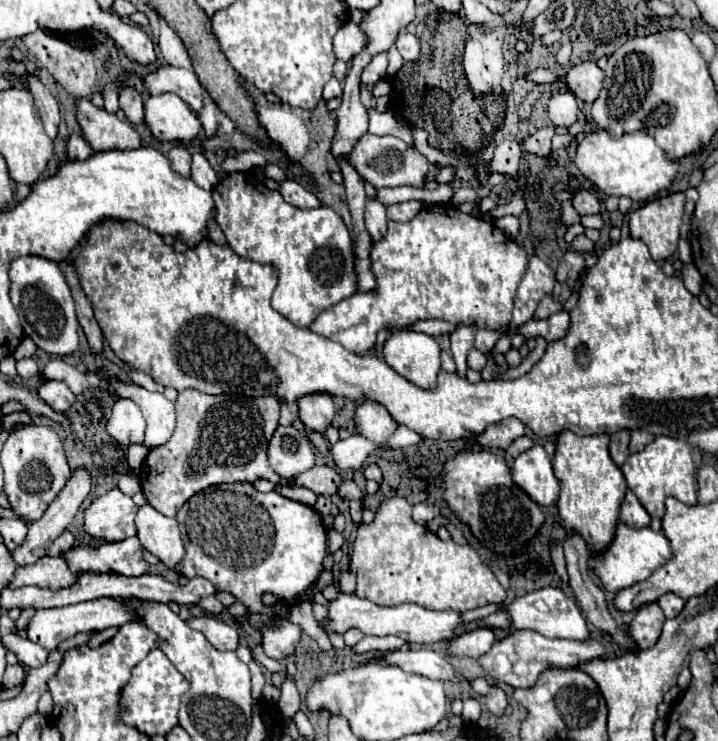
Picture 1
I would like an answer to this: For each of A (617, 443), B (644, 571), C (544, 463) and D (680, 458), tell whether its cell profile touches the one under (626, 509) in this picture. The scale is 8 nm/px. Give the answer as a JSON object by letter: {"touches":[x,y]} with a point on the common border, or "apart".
{"A":"apart","B":{"touches":[632,526]},"C":"apart","D":{"touches":[640,502]}}

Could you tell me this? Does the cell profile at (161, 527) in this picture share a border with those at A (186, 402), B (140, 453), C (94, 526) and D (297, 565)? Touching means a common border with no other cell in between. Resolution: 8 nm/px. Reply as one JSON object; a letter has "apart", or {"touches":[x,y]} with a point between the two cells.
{"A":{"touches":[160,512]},"B":"apart","C":{"touches":[134,521]},"D":{"touches":[182,542]}}

